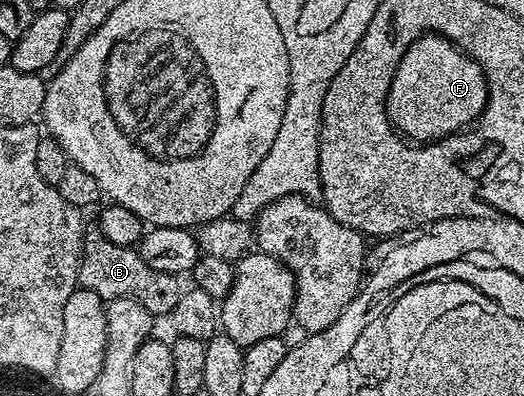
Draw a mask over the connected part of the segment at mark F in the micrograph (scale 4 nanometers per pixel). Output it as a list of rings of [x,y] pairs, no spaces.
[[[426,34],[405,51],[385,99],[389,121],[413,142],[432,142],[474,123],[485,109],[489,87],[479,64],[446,36]]]

